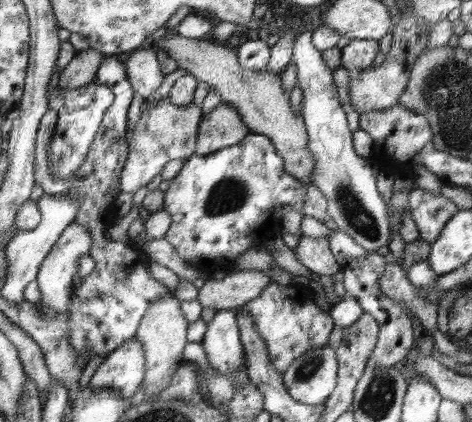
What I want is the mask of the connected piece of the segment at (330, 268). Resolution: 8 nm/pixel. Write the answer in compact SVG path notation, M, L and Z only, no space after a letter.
M301 235L297 248L293 250L297 260L305 265L312 274L332 277L340 267L331 254L329 236L313 239Z

